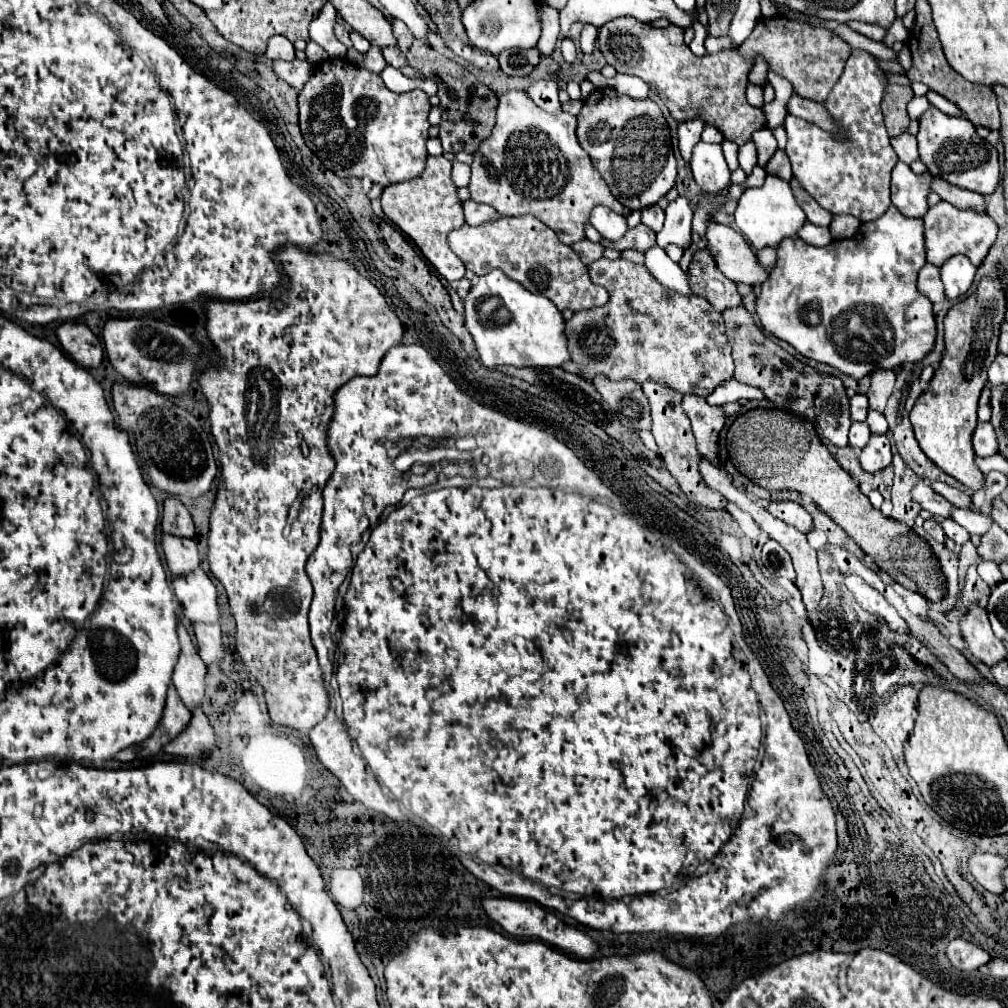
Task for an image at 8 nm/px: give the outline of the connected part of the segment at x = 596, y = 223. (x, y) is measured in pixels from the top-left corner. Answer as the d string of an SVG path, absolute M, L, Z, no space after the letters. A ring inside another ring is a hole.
M599 205L593 209L591 213L591 225L609 241L619 241L627 231L627 217L625 215L619 215L619 213L613 213L611 209Z

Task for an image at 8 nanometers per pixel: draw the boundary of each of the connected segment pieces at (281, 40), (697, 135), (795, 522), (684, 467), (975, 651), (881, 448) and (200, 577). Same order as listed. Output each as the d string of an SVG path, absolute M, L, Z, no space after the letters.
M273 35L269 41L267 41L267 51L265 55L269 59L283 59L283 61L293 61L295 59L295 49L293 49L293 43L281 35Z
M695 117L693 121L679 123L679 151L687 163L689 163L693 145L701 139L703 127L705 127L705 121L701 121L701 117Z
M777 501L777 503L769 503L767 511L785 521L787 525L799 529L801 533L809 533L813 529L813 517L799 505L799 503L791 503L791 501Z
M647 381L643 391L645 391L645 395L649 399L649 405L651 405L651 419L653 419L651 433L657 441L657 445L659 445L659 453L661 453L661 459L665 461L667 471L677 479L681 491L687 495L687 499L693 505L727 511L727 507L719 507L719 493L711 491L703 483L701 473L697 469L699 453L697 453L697 447L695 447L695 441L693 441L693 431L691 431L691 425L689 425L689 417L681 409L681 399L683 397L677 391L669 389L669 387L663 387L663 385L657 385L653 381Z
M973 603L969 605L967 613L961 617L961 635L971 651L971 655L985 663L985 665L995 665L999 661L1005 659L1005 651L1003 651L1003 643L993 635L989 619L987 619L987 611Z
M871 435L871 441L865 445L865 449L861 449L859 461L867 473L879 473L885 467L889 467L891 465L889 439L885 435Z
M195 569L185 577L173 577L173 589L183 605L183 615L191 623L219 623L217 589L203 569Z

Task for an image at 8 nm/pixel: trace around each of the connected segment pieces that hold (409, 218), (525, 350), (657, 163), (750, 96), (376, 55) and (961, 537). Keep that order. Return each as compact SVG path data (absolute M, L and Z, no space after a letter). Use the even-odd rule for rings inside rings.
M443 155L439 157L427 157L425 171L405 183L389 185L383 189L381 205L385 215L405 233L413 239L413 243L421 249L421 253L427 257L427 261L447 279L447 281L459 281L465 275L465 265L455 253L449 249L447 235L465 225L463 221L463 209L461 201L457 199L457 189L451 183L451 161L447 161Z
M499 269L481 275L477 283L469 289L463 299L465 307L465 325L473 335L477 353L485 367L513 365L513 367L561 367L563 361L569 361L567 337L563 333L565 321L559 309L543 295L533 295L521 283L505 277ZM497 297L497 307L493 317L481 313L481 303Z
M595 89L587 97L587 101L583 101L583 109L577 115L577 139L579 139L579 145L585 149L585 153L591 157L591 163L595 165L595 169L601 173L603 181L609 185L613 197L631 211L641 211L649 205L655 205L675 185L677 161L671 149L671 135L659 105L651 99L637 101L631 97L617 95L615 89ZM641 127L647 127L647 137L637 135L637 129Z
M747 85L747 101L749 101L753 107L763 107L763 105L765 105L765 101L763 101L763 87Z
M371 47L367 53L359 53L359 51L351 49L351 51L349 51L349 61L351 61L353 65L365 67L365 69L371 71L371 73L381 73L383 67L387 65L379 47Z
M943 519L943 521L941 521L941 527L943 527L945 535L947 535L949 539L953 539L955 543L961 541L961 545L963 545L965 541L969 541L969 533L967 533L967 529L963 529L961 525L957 525L953 519Z

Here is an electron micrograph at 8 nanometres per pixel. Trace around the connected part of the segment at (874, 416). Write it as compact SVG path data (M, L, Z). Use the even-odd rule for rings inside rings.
M869 409L867 425L869 425L871 433L887 433L887 421L885 421L885 415L883 415L883 413L879 413L879 411Z

